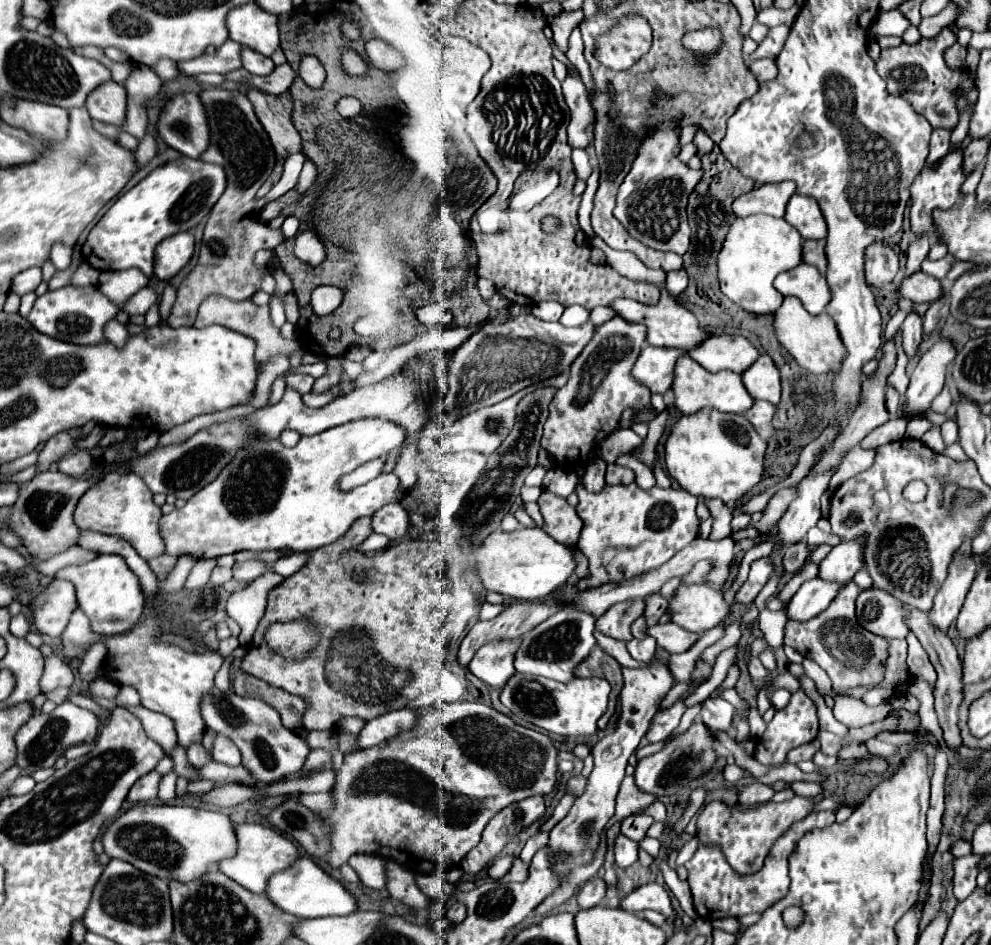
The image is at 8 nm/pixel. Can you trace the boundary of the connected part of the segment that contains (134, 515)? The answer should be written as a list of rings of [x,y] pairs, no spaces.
[[[109,472],[101,482],[91,486],[79,500],[75,508],[75,524],[81,530],[91,530],[99,534],[117,534],[133,544],[137,554],[145,560],[161,556],[165,552],[163,538],[159,536],[161,508],[153,504],[153,492],[143,484],[137,474]]]

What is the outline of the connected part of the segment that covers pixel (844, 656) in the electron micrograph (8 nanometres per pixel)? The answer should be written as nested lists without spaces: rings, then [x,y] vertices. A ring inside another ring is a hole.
[[[851,580],[843,588],[839,588],[831,606],[827,606],[819,616],[807,622],[789,620],[785,626],[785,644],[797,650],[801,656],[817,662],[831,678],[833,690],[843,692],[847,688],[857,686],[877,686],[883,682],[885,664],[889,656],[889,640],[863,630],[855,616],[855,600],[859,588]]]

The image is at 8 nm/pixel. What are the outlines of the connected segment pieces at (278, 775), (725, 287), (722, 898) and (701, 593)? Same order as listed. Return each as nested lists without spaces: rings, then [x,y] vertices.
[[[211,688],[211,692],[207,692],[207,696],[203,696],[201,700],[201,716],[207,728],[231,738],[237,744],[243,764],[261,784],[271,784],[295,776],[307,760],[307,742],[301,740],[295,732],[287,730],[281,724],[279,712],[275,712],[273,706],[259,698],[237,696],[233,690],[221,692],[219,688]]]
[[[767,214],[737,218],[731,224],[725,244],[719,252],[721,290],[729,300],[747,312],[773,314],[783,304],[783,296],[773,288],[775,276],[799,266],[801,262],[803,238],[783,218],[773,218]]]
[[[825,810],[825,812],[813,812],[805,820],[793,824],[771,848],[771,852],[769,852],[769,856],[763,864],[763,870],[759,870],[755,874],[747,874],[747,876],[729,868],[729,864],[725,862],[725,858],[723,858],[723,854],[717,846],[699,846],[697,852],[693,854],[693,858],[689,862],[685,862],[685,868],[689,870],[687,882],[689,882],[689,888],[691,888],[691,894],[693,894],[693,904],[695,904],[697,914],[701,918],[713,918],[715,914],[741,918],[745,914],[763,912],[765,908],[769,908],[771,904],[781,900],[789,892],[791,880],[789,880],[787,858],[795,850],[797,840],[801,840],[803,834],[807,834],[813,828],[825,828],[825,826],[831,826],[833,822],[835,822],[835,812]]]
[[[707,584],[679,586],[667,612],[681,628],[703,634],[729,616],[729,602],[721,590]]]

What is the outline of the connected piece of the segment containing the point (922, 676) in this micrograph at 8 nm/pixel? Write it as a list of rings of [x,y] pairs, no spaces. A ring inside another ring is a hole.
[[[909,632],[906,641],[908,644],[906,664],[909,672],[916,679],[927,681],[932,688],[935,689],[937,672],[932,665],[928,654],[912,632]]]

